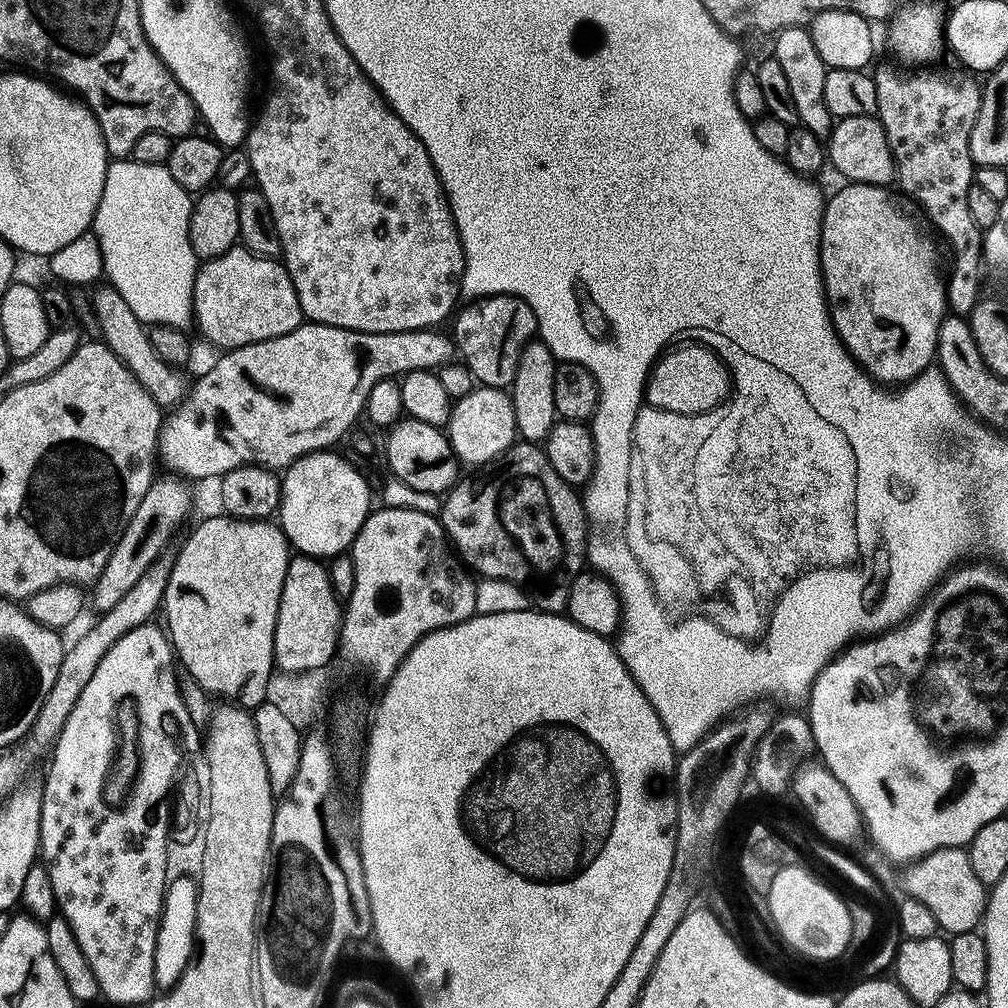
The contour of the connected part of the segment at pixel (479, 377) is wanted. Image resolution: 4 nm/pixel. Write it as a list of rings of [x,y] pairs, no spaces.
[[[481,296],[469,299],[467,303],[454,316],[454,339],[459,359],[468,365],[477,385],[507,389],[514,382],[522,350],[537,335],[534,310],[517,296]]]

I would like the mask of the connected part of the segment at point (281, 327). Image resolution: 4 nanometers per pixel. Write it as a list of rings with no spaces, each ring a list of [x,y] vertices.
[[[243,246],[226,250],[226,254],[218,254],[218,258],[205,260],[199,265],[194,282],[193,314],[195,327],[200,327],[201,334],[210,343],[217,344],[220,350],[241,348],[247,344],[259,344],[262,340],[285,336],[306,320],[298,302],[298,294],[294,290],[294,282],[283,263],[271,256],[254,254]]]

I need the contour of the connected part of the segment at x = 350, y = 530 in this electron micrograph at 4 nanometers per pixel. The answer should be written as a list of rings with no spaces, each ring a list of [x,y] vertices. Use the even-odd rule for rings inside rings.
[[[336,450],[311,452],[298,458],[289,468],[283,469],[280,485],[278,523],[284,530],[288,543],[297,553],[317,558],[329,558],[339,552],[347,553],[352,539],[358,534],[362,522],[368,517],[372,504],[372,492],[368,480],[348,460],[343,460]]]

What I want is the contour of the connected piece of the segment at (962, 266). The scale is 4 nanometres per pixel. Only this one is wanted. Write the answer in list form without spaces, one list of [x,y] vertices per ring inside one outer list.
[[[892,64],[882,65],[872,76],[876,91],[874,115],[886,130],[886,142],[890,142],[890,150],[896,163],[895,183],[900,184],[901,188],[899,191],[923,213],[927,223],[937,233],[940,231],[944,235],[944,240],[952,251],[952,276],[950,272],[946,280],[948,307],[955,315],[967,318],[972,315],[976,301],[982,296],[979,286],[980,268],[982,272],[982,230],[974,226],[974,218],[967,205],[970,186],[974,182],[970,130],[974,130],[974,118],[978,114],[982,88],[979,83],[975,84],[971,80],[971,75],[943,76],[940,72],[928,72],[932,70],[916,70],[913,71],[916,72],[913,76],[907,76],[904,72],[896,72],[897,65]]]

